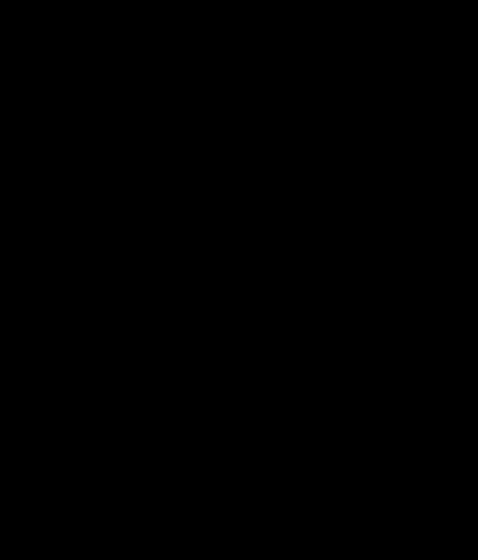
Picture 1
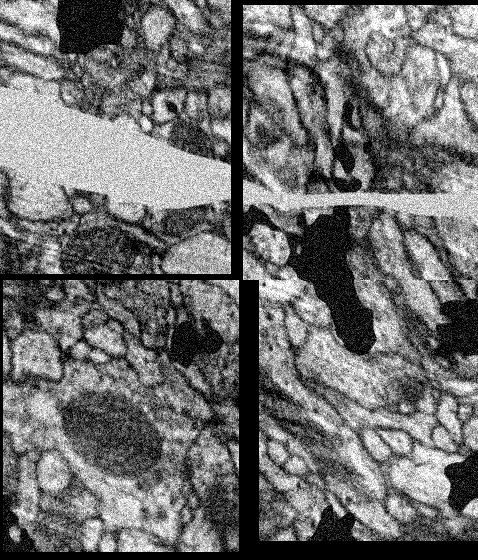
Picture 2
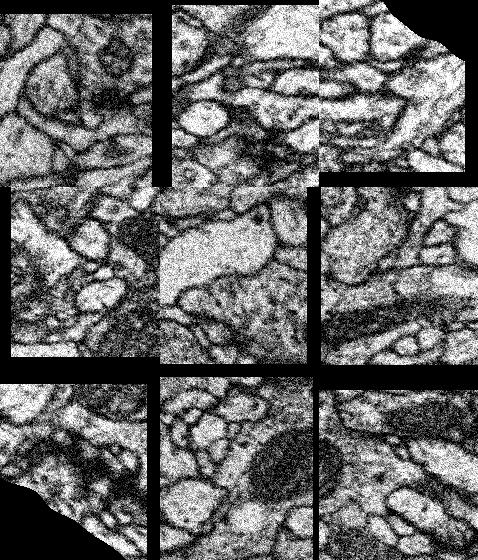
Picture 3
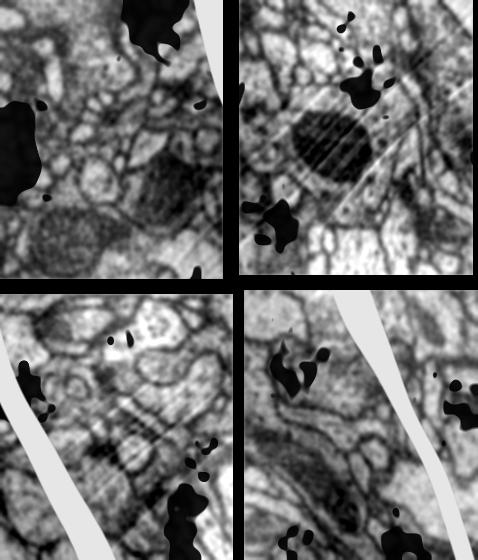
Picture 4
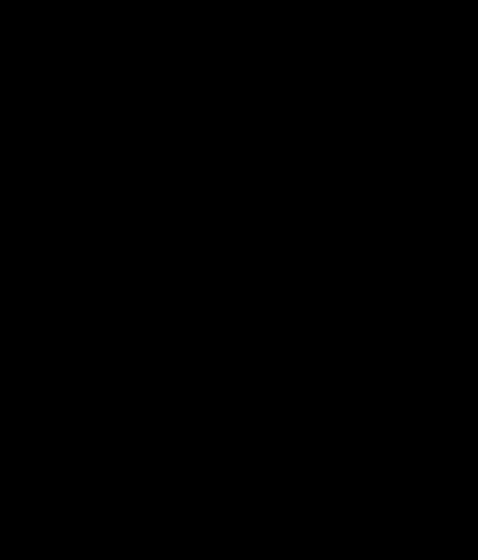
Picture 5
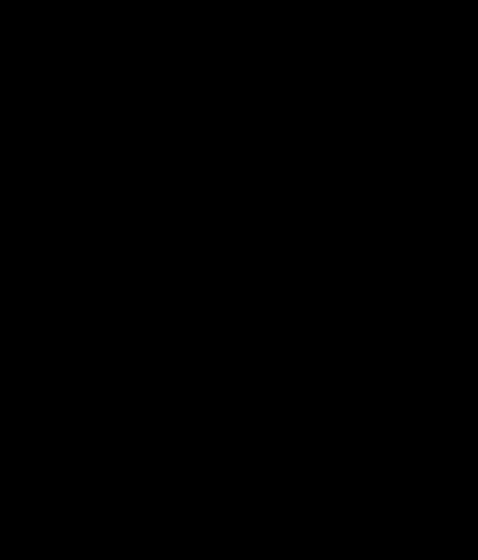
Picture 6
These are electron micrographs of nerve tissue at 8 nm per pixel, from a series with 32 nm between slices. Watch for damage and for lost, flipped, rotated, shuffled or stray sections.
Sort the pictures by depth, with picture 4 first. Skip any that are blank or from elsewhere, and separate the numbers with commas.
4, 2, 3

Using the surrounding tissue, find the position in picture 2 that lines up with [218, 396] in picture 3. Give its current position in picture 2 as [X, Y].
[144, 339]

